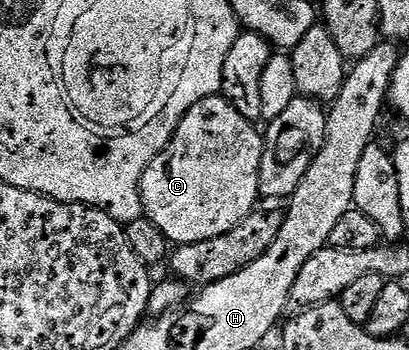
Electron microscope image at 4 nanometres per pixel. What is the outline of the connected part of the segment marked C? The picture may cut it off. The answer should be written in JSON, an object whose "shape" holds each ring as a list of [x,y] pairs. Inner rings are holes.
{"shape":[[[222,96],[206,98],[193,104],[193,108],[189,108],[189,112],[179,121],[169,144],[151,161],[149,168],[145,168],[145,176],[139,185],[139,191],[143,197],[144,215],[148,222],[151,222],[167,237],[168,243],[184,246],[185,244],[197,244],[201,240],[213,240],[213,236],[225,236],[225,232],[229,232],[229,228],[237,228],[237,224],[241,224],[241,220],[245,220],[245,216],[249,216],[252,210],[256,209],[258,202],[255,201],[260,201],[261,198],[259,173],[261,172],[261,156],[263,155],[263,134],[255,129],[257,129],[256,123],[245,120],[245,116],[241,116],[241,112],[237,112],[237,108],[233,108],[233,104],[229,104]]]}

